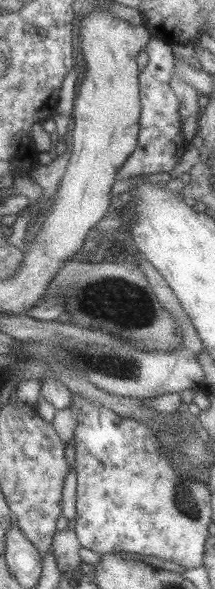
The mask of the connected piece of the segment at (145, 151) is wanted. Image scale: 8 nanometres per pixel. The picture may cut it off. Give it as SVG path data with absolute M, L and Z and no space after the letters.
M151 35L144 46L148 61L145 67L138 72L140 115L138 120L137 144L127 160L119 166L114 181L129 177L146 176L157 172L169 173L179 162L187 142L183 140L179 128L179 106L177 98L171 92L169 81L173 72L174 56L171 46L157 36Z

